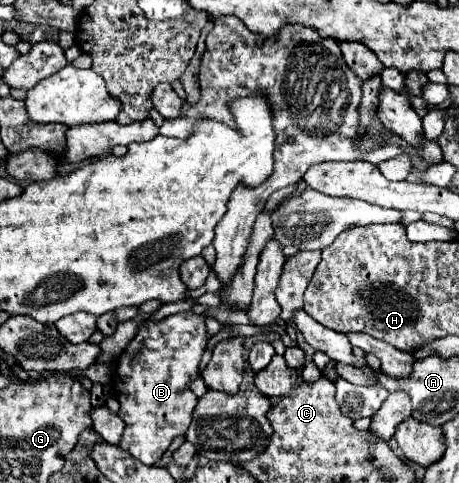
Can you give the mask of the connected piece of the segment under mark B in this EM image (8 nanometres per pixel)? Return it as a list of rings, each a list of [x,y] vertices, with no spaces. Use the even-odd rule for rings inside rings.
[[[180,312],[160,322],[144,322],[136,338],[126,346],[116,364],[114,390],[120,402],[118,416],[126,428],[120,448],[140,462],[152,466],[162,458],[176,436],[184,436],[190,426],[198,398],[190,390],[192,374],[198,378],[198,364],[206,348],[204,318],[194,312]]]

